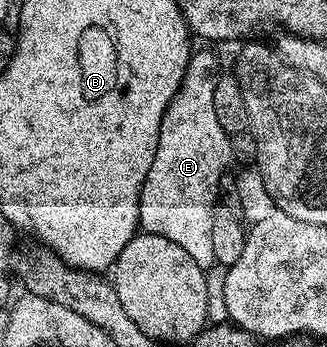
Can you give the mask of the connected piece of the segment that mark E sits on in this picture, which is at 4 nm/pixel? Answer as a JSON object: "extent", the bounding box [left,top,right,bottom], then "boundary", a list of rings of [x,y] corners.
{"extent":[139,49,233,272],"boundary":[[[196,49],[192,53],[189,64],[185,68],[185,76],[179,85],[179,91],[173,96],[161,120],[157,152],[153,156],[149,176],[145,176],[143,181],[139,197],[139,230],[142,233],[155,233],[157,236],[165,236],[166,239],[173,240],[178,247],[185,248],[194,263],[206,272],[211,270],[210,266],[216,265],[213,256],[213,216],[217,209],[215,197],[221,193],[221,186],[215,182],[215,178],[224,181],[227,165],[231,162],[233,142],[231,138],[223,142],[223,137],[227,133],[225,128],[221,128],[221,120],[207,122],[207,118],[203,118],[203,114],[195,114],[195,110],[203,110],[203,106],[213,105],[213,88],[220,73],[219,62],[209,51]]]}

